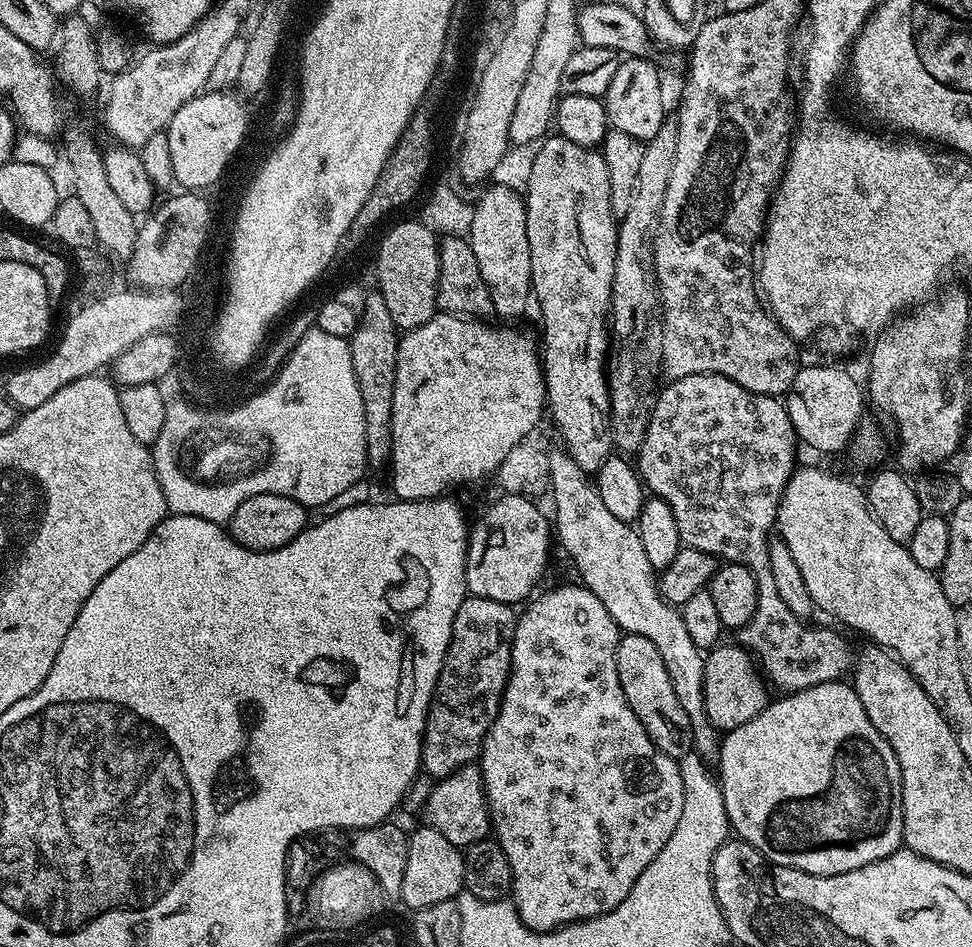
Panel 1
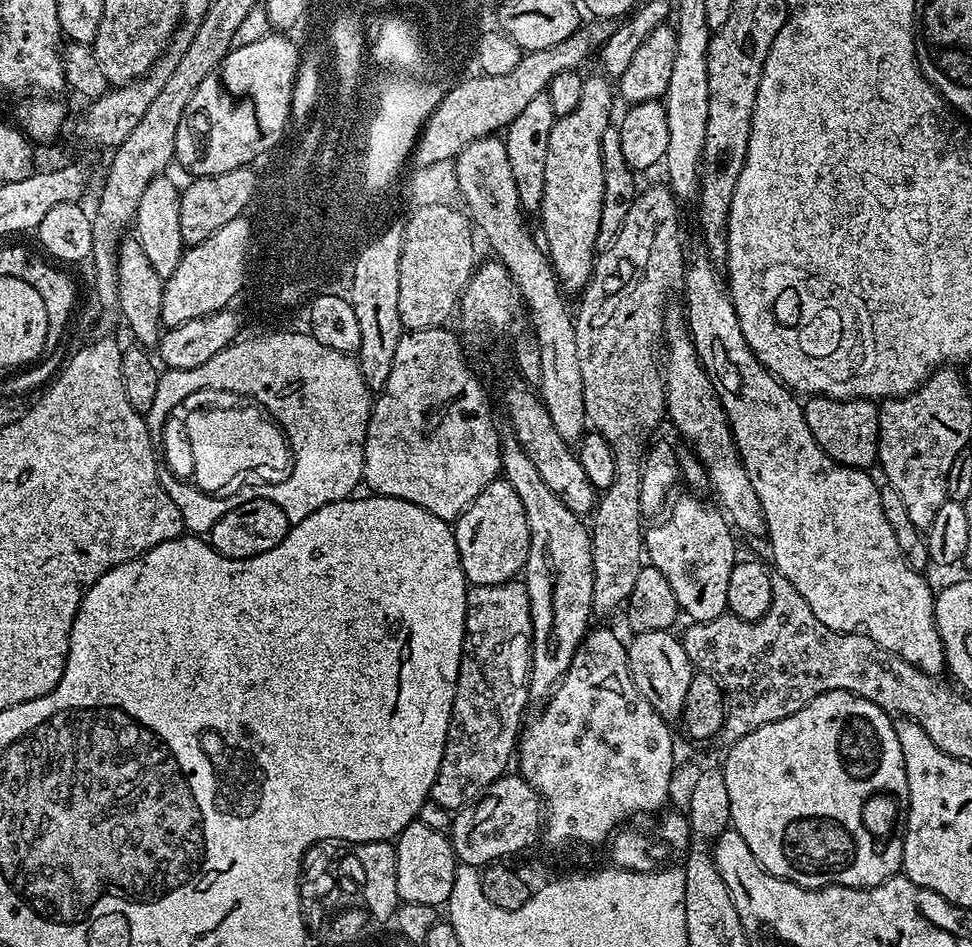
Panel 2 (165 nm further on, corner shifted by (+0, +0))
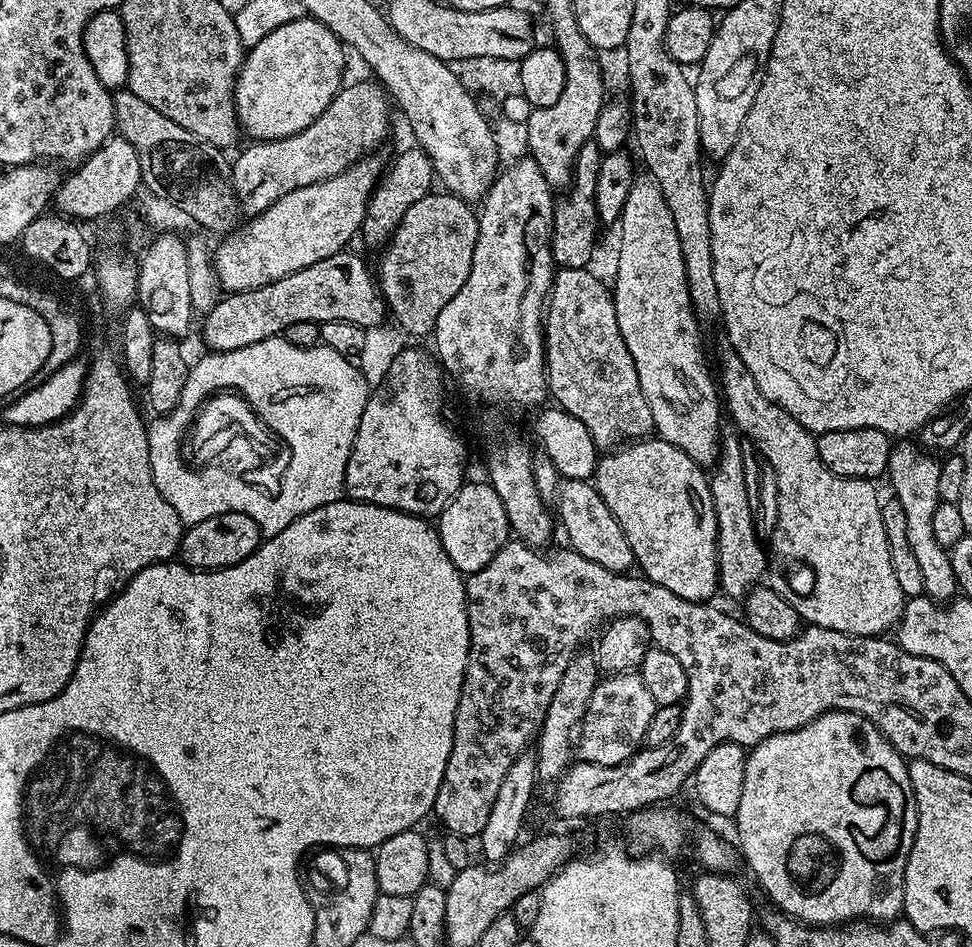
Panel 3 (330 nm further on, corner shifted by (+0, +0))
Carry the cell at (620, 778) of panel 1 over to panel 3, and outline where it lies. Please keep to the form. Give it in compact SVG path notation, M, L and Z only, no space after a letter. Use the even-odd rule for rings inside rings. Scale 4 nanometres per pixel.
M636 672L608 674L597 683L594 694L586 706L584 720L579 726L574 741L574 752L585 764L598 766L618 766L640 751L646 738L646 726L654 718L657 708L650 690Z

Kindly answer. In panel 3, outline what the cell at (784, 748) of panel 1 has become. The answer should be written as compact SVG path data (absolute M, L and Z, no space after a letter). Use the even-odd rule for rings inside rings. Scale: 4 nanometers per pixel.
M824 712L818 718L814 718L806 726L802 726L798 730L790 730L782 734L774 734L770 738L766 738L761 744L756 745L755 748L748 752L748 761L746 762L746 778L742 781L742 799L738 801L738 810L734 817L736 823L736 836L740 839L738 843L738 852L744 860L748 863L750 871L756 875L758 883L764 887L764 892L777 904L779 911L783 915L793 919L799 920L801 924L809 926L839 926L847 924L853 920L866 920L869 922L891 922L901 915L904 911L904 871L906 870L906 862L910 850L914 846L914 834L916 833L916 795L912 789L910 782L910 774L908 773L908 764L905 757L901 756L898 750L894 750L894 746L880 733L880 728L874 722L870 722L862 714L857 712Z

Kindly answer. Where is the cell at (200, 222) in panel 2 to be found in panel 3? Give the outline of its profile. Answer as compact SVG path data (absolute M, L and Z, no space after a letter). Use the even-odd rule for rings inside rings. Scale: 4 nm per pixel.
M368 80L345 83L328 109L306 130L281 140L249 143L249 148L231 161L232 190L241 213L253 217L265 212L290 190L334 178L377 151L376 147L388 136L390 100L379 83Z

